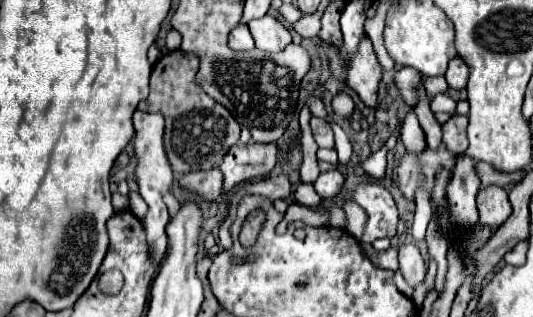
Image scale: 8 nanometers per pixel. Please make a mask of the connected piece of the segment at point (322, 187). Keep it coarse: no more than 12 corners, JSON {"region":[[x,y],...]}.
{"region":[[337,168],[321,172],[313,186],[321,198],[341,192],[345,176]]}

